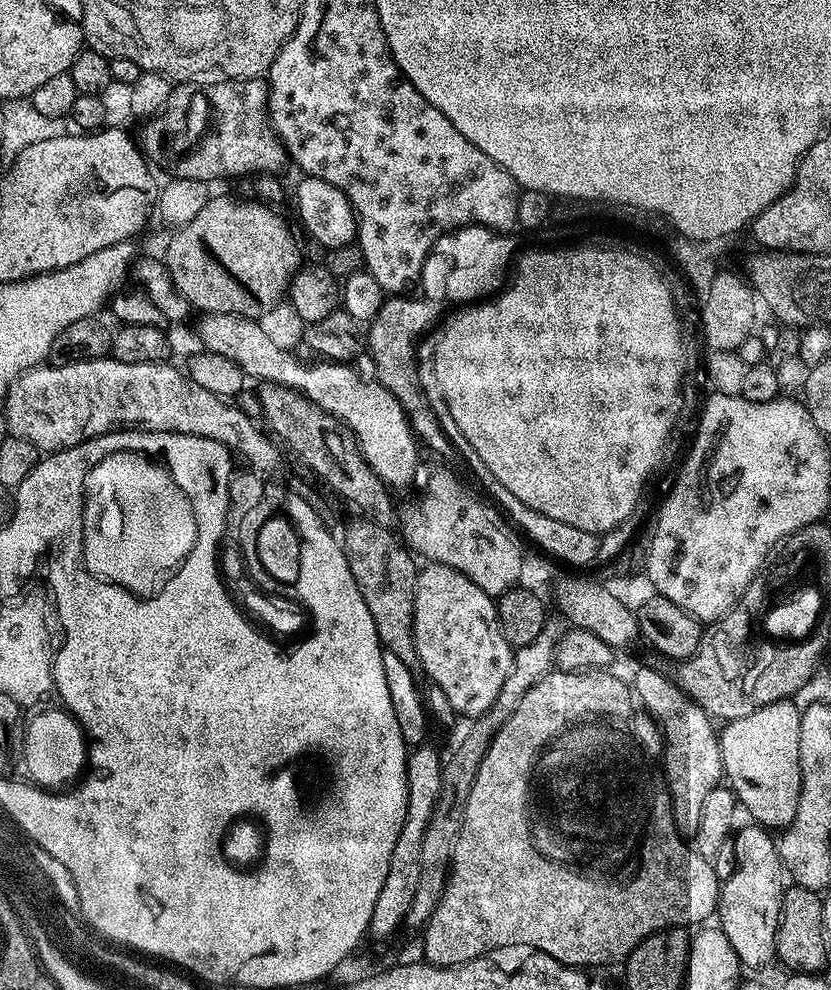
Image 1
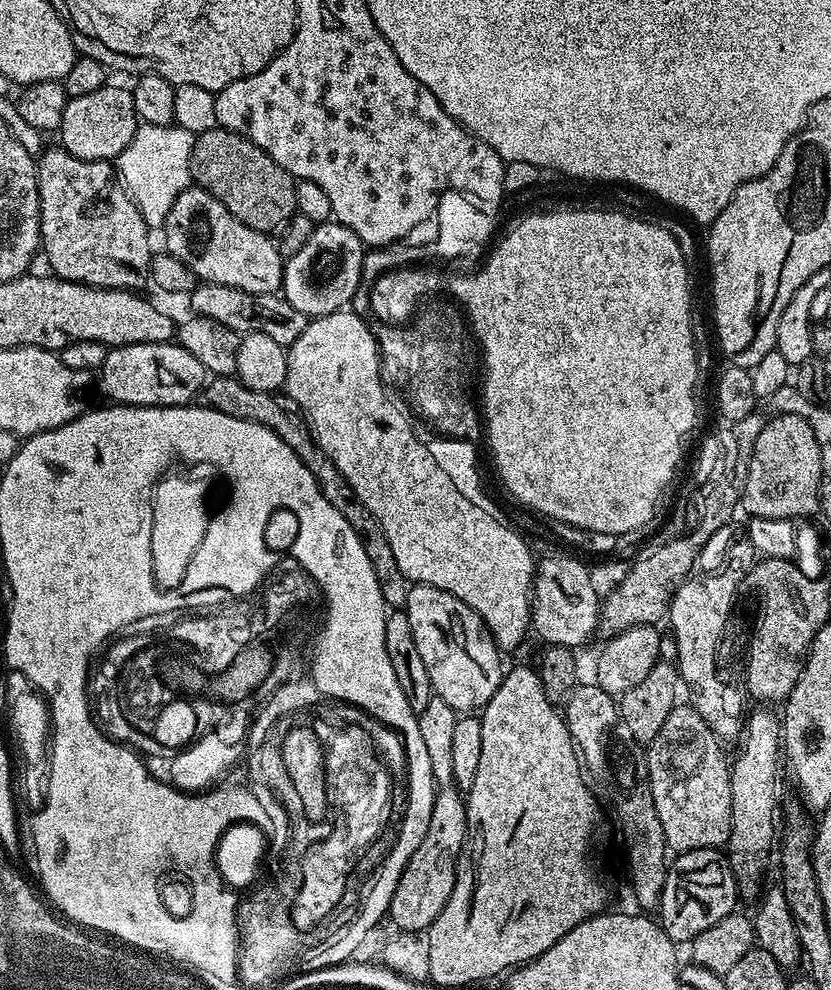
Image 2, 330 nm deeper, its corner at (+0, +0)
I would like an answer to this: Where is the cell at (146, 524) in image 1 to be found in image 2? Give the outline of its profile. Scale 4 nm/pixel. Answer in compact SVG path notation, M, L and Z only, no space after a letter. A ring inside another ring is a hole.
M168 474L168 482L159 481L154 485L150 527L154 578L161 588L177 588L210 527L208 496L204 493L203 482L186 474L176 474L176 482L172 482L172 474Z

